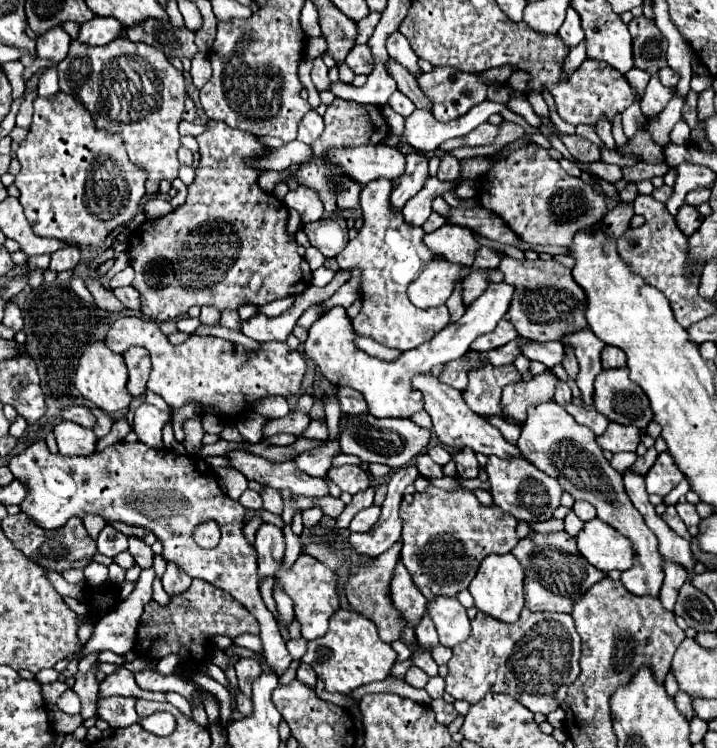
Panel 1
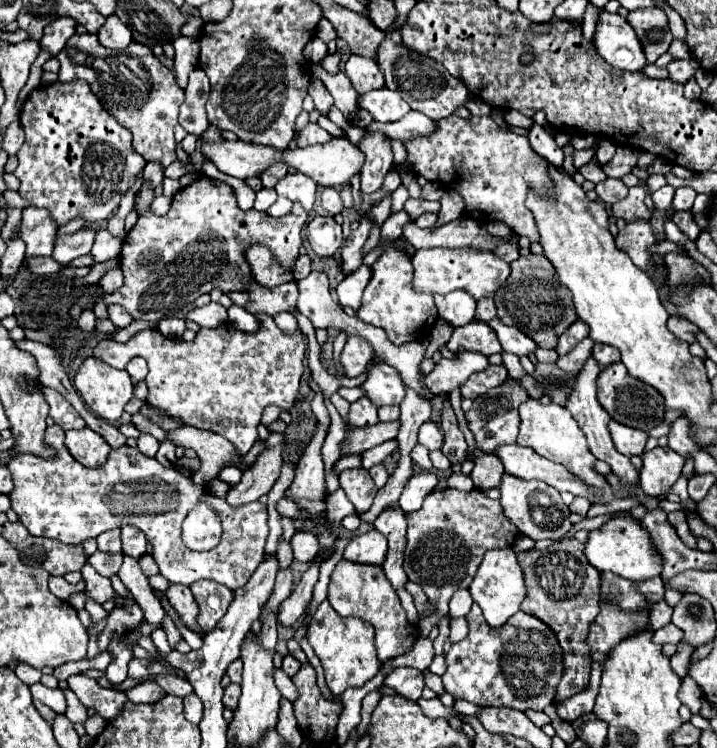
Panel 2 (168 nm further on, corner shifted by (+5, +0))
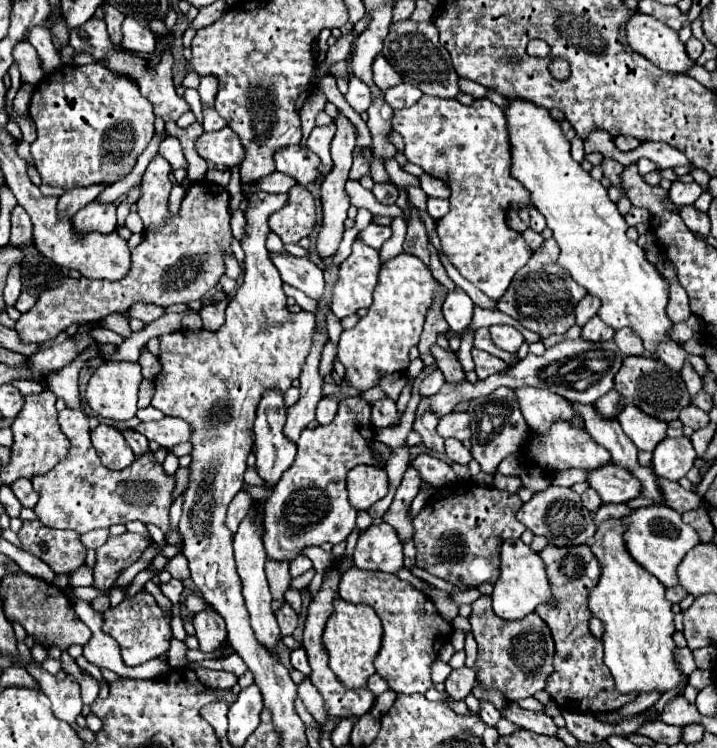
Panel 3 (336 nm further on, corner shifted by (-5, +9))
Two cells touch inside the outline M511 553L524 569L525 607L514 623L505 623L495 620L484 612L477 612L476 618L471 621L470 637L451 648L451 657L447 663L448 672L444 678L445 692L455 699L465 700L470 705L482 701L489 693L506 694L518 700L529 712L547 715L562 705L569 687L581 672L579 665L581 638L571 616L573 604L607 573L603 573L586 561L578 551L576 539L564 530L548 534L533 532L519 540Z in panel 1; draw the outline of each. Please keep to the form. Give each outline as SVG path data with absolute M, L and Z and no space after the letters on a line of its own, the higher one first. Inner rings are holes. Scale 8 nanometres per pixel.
M564 530L543 534L533 532L511 550L524 569L525 608L532 612L551 611L571 614L574 602L607 573L596 569L578 551L576 539Z
M523 607L520 617L514 623L495 620L492 616L478 611L471 621L470 637L465 642L451 648L445 692L455 699L465 700L470 705L482 701L489 693L506 694L518 700L529 712L547 715L562 705L569 687L580 674L581 638L575 628L571 614L539 611L532 612Z

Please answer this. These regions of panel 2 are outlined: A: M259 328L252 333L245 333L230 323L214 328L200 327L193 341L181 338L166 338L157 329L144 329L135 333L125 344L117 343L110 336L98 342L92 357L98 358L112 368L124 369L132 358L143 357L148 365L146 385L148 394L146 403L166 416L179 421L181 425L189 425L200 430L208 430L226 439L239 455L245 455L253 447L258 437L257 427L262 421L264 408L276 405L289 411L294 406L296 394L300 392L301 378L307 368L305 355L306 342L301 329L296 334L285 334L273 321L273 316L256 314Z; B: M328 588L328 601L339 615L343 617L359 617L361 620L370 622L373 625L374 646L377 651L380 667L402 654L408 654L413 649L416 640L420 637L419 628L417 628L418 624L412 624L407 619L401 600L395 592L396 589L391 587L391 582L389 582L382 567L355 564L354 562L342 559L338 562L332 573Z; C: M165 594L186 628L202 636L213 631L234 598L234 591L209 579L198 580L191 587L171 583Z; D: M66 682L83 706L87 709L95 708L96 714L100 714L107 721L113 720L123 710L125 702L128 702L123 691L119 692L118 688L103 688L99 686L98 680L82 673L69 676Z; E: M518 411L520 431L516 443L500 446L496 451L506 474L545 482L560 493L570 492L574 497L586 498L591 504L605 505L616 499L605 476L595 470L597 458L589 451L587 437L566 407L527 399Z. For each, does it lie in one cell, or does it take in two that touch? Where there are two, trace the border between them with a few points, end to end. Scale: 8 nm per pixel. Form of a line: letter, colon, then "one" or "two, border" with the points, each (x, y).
A: one
B: one
C: two, border (190, 587), (190, 592), (199, 611), (197, 620), (204, 632)
D: one
E: two, border (516, 443), (530, 446), (540, 455), (564, 465), (601, 494), (597, 501)

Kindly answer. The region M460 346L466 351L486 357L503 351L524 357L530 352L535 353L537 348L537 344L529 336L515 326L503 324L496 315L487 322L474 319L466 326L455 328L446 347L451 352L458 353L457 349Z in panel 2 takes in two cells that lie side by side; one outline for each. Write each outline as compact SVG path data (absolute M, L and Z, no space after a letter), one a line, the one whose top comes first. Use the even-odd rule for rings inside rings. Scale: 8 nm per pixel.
M496 315L486 323L495 331L495 335L500 340L504 352L511 352L520 357L528 356L530 352L535 353L537 344L515 326L503 324Z
M475 319L466 326L455 328L451 339L446 344L453 353L458 353L457 349L460 346L466 351L483 354L486 357L504 351L495 331L486 322Z

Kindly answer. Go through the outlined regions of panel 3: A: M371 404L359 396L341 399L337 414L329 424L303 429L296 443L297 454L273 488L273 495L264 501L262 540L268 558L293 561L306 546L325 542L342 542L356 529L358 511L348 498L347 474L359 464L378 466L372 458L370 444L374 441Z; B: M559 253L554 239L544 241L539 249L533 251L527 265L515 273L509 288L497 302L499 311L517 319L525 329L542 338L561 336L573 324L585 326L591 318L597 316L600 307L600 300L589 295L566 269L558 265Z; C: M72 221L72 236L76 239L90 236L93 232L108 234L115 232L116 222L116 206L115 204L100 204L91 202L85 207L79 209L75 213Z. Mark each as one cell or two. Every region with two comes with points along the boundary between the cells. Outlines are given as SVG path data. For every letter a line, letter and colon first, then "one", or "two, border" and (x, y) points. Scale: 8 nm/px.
A: one
B: two, border (587, 293), (576, 305), (576, 323)
C: one

